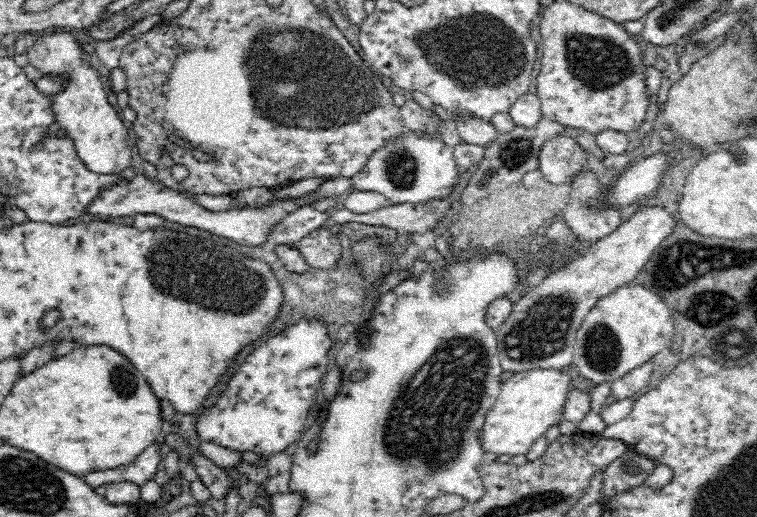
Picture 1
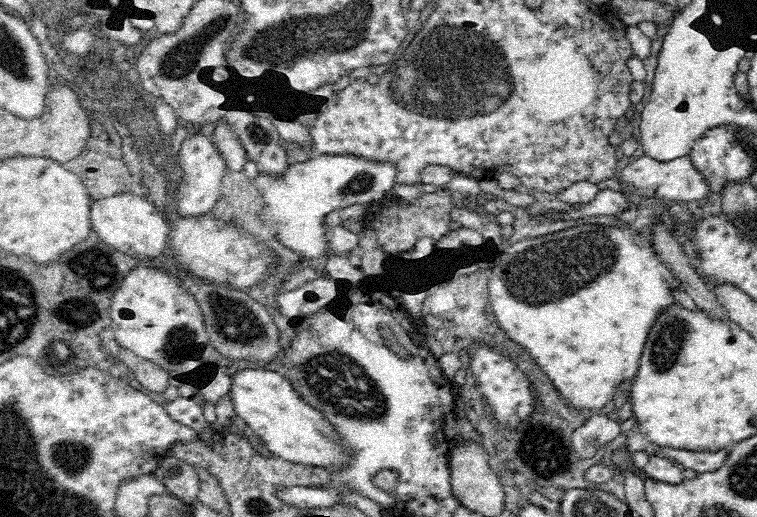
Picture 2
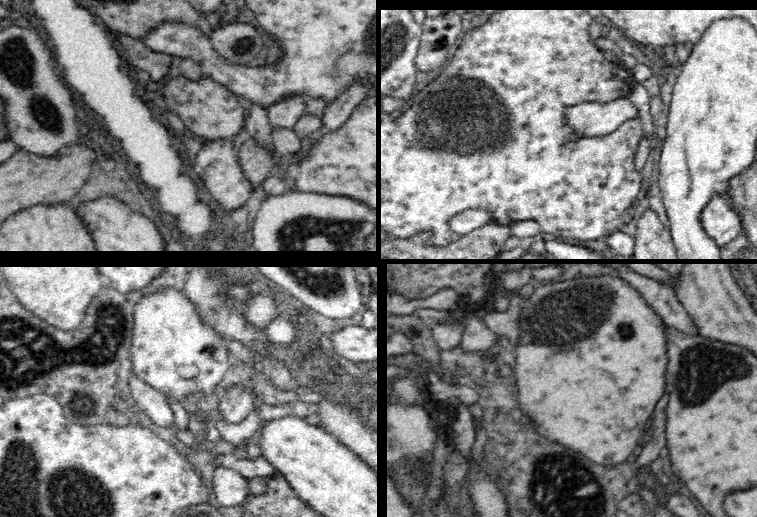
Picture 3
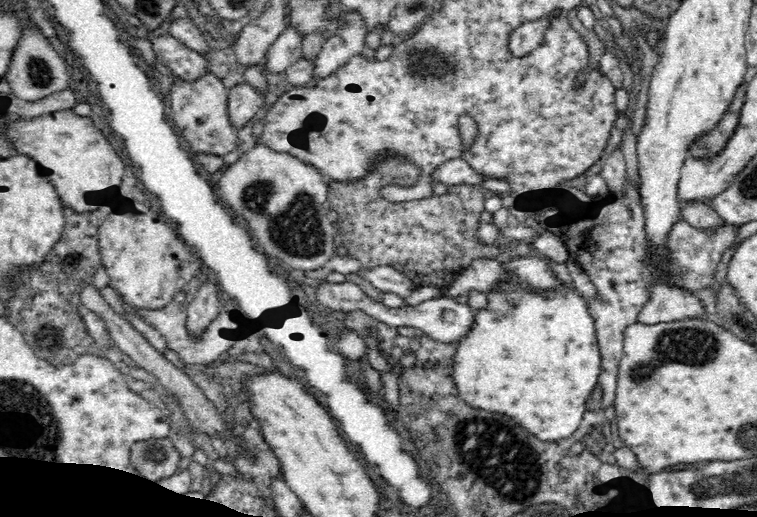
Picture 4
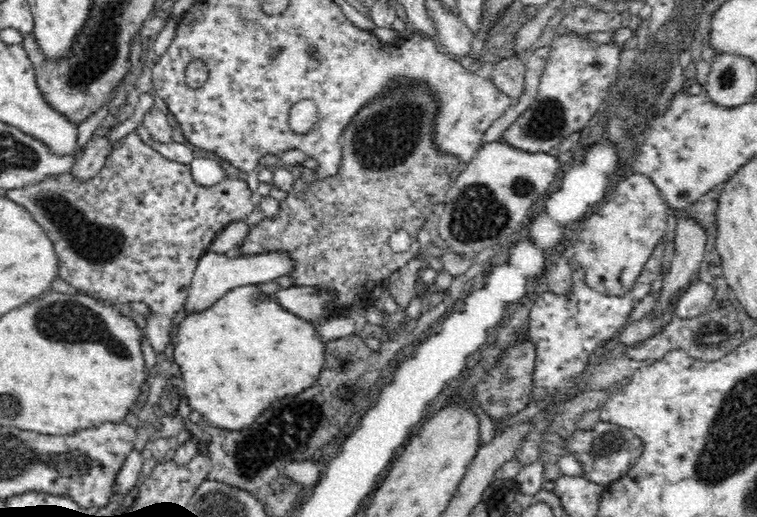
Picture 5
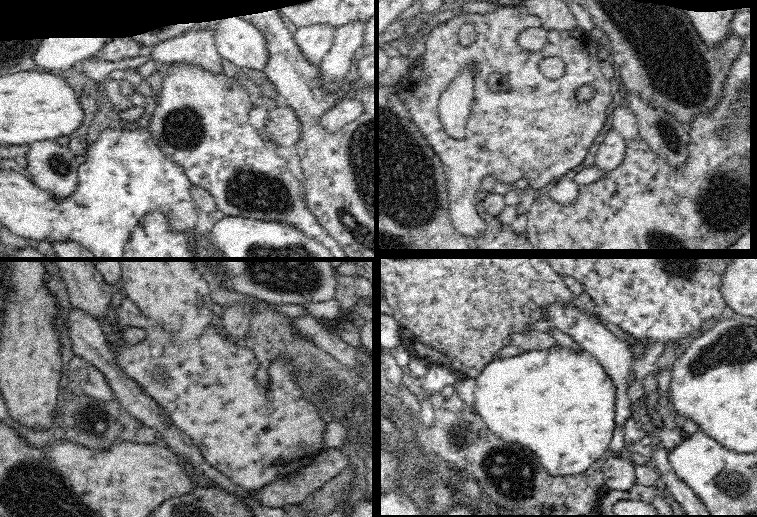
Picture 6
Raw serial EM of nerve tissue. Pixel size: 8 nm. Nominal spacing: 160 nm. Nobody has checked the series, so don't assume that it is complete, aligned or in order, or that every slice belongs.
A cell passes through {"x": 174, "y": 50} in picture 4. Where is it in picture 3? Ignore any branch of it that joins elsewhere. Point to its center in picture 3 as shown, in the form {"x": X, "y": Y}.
{"x": 206, "y": 108}

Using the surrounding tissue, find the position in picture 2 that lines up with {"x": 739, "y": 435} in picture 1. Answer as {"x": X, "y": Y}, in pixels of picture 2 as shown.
{"x": 44, "y": 440}

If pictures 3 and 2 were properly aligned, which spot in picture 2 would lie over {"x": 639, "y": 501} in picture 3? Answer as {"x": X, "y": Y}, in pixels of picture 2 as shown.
{"x": 617, "y": 459}

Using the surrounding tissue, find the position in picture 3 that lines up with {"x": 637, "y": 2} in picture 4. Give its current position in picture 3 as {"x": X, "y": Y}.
{"x": 655, "y": 31}

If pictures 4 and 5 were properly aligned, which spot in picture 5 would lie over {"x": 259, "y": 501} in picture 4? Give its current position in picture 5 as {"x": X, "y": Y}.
{"x": 507, "y": 485}

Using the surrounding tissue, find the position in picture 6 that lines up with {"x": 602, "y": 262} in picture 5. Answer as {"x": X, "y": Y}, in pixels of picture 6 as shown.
{"x": 183, "y": 330}

